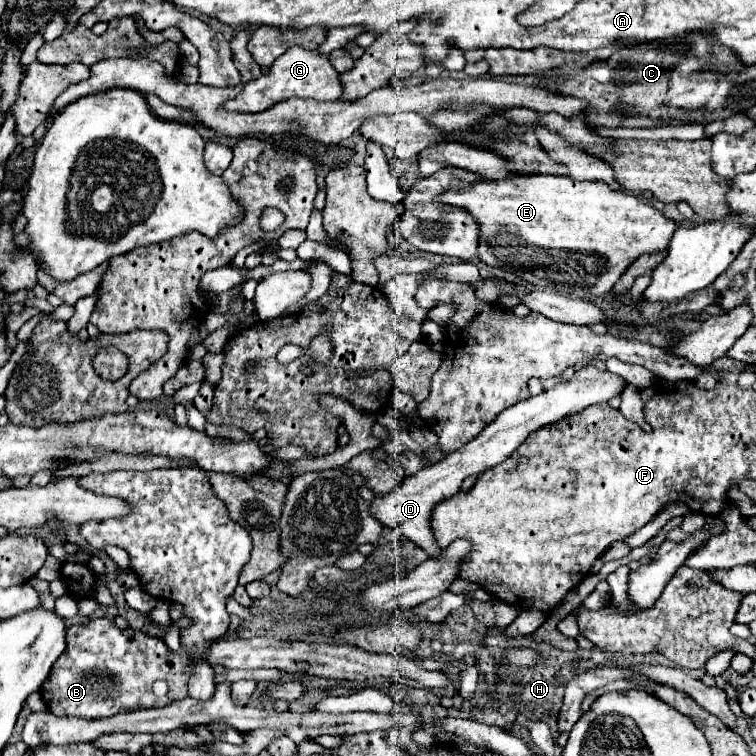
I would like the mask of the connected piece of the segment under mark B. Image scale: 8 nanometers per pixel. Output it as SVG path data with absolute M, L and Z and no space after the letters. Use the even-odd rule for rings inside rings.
M95 618L67 630L67 650L53 664L39 692L49 712L57 716L109 718L119 712L161 708L185 698L183 688L187 688L191 672L193 664L183 650L173 654L159 638L151 638L133 628L119 628L109 618ZM97 668L107 674L101 680L107 688L101 692L97 690Z

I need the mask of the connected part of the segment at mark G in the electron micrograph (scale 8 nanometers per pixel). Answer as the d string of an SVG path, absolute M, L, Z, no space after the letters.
M291 46L285 54L277 58L277 62L269 68L267 74L261 74L257 80L251 80L235 100L229 100L225 104L225 108L233 112L261 112L293 96L313 100L341 100L341 94L343 86L339 80L339 72L331 66L329 56L301 46Z

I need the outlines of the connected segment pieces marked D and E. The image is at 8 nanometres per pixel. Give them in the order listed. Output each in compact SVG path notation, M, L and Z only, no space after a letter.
M585 366L575 370L575 374L567 382L559 382L535 398L527 398L503 410L489 426L485 426L485 430L477 438L467 442L461 450L447 454L447 458L435 466L427 466L417 474L407 476L393 492L385 496L377 496L371 502L371 516L383 526L399 530L405 538L421 546L429 556L437 554L439 546L431 530L431 514L437 504L459 492L461 482L467 476L479 476L485 470L501 464L509 454L513 454L513 450L521 442L525 442L529 434L537 432L543 426L557 424L559 420L565 420L567 416L577 414L589 406L609 402L613 396L619 396L625 386L627 382L621 376L611 372L601 372L595 366Z
M539 172L503 180L485 178L467 188L447 188L435 198L435 202L461 208L475 218L481 230L477 258L483 264L507 274L515 274L525 284L531 284L539 290L559 290L571 298L607 294L631 262L635 262L641 254L665 250L679 228L659 210L637 200L625 190L611 190L603 182L577 182L569 176L551 176Z

